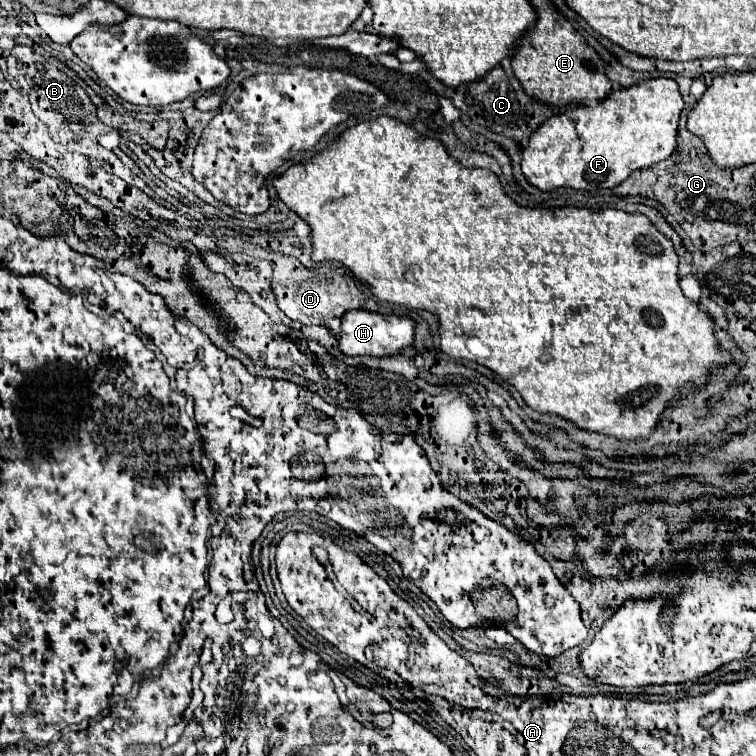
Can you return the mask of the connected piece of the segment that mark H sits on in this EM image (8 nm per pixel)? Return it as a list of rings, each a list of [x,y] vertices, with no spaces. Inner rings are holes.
[[[351,310],[341,318],[341,330],[337,334],[339,350],[347,356],[395,356],[401,348],[413,344],[415,322],[407,316],[383,316],[367,310]]]

